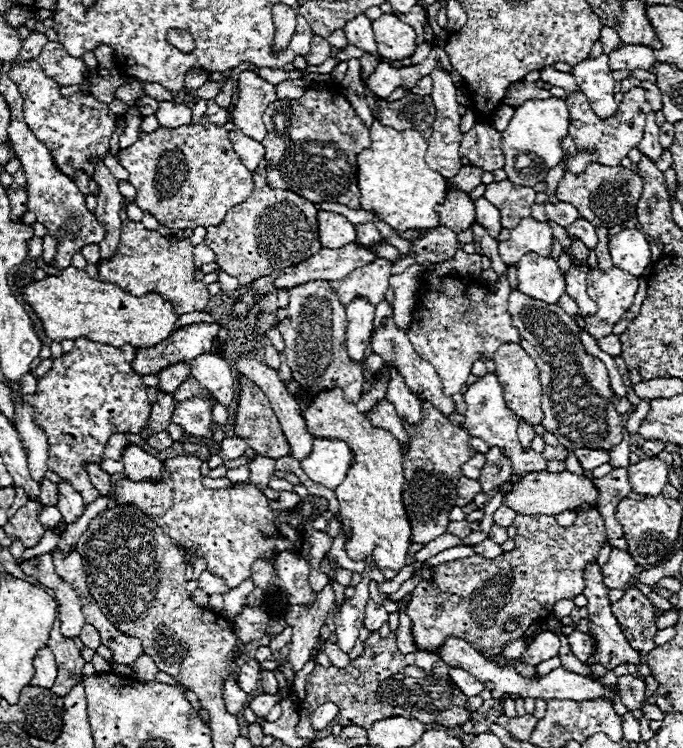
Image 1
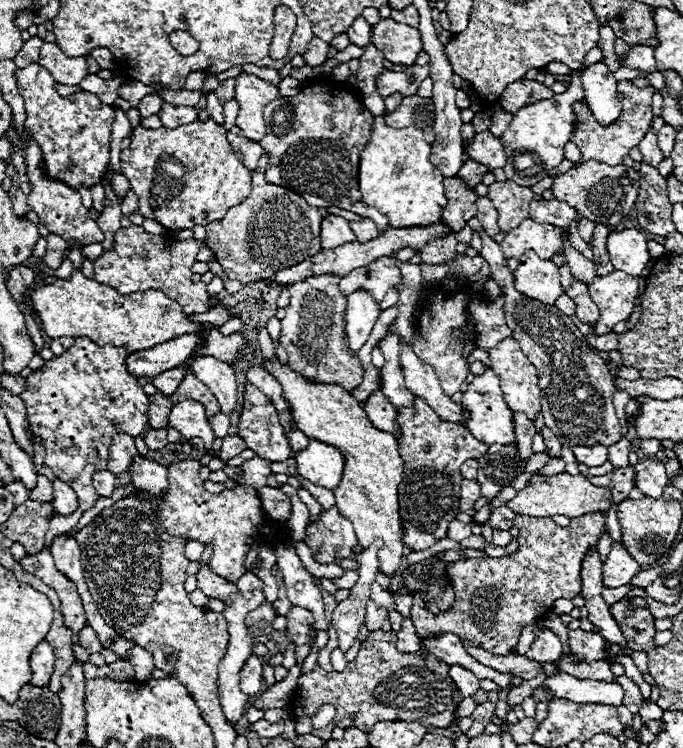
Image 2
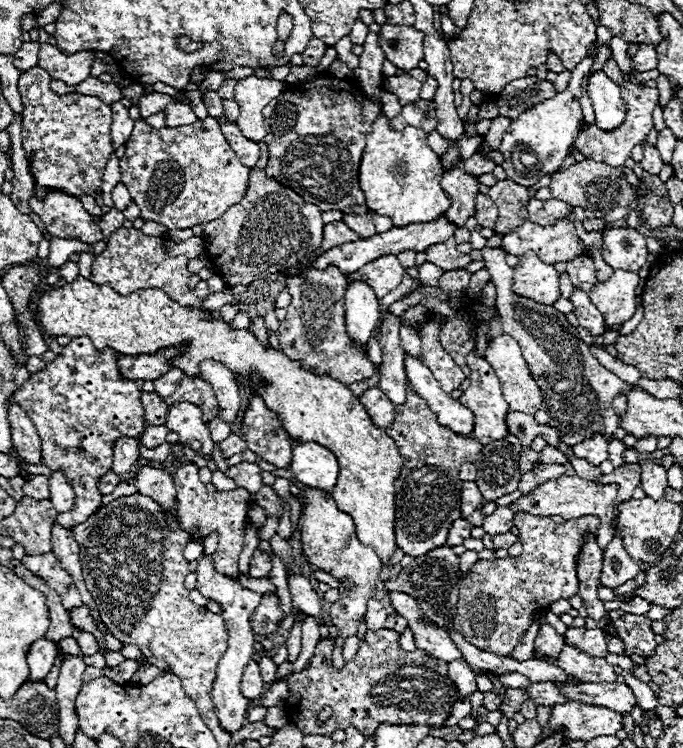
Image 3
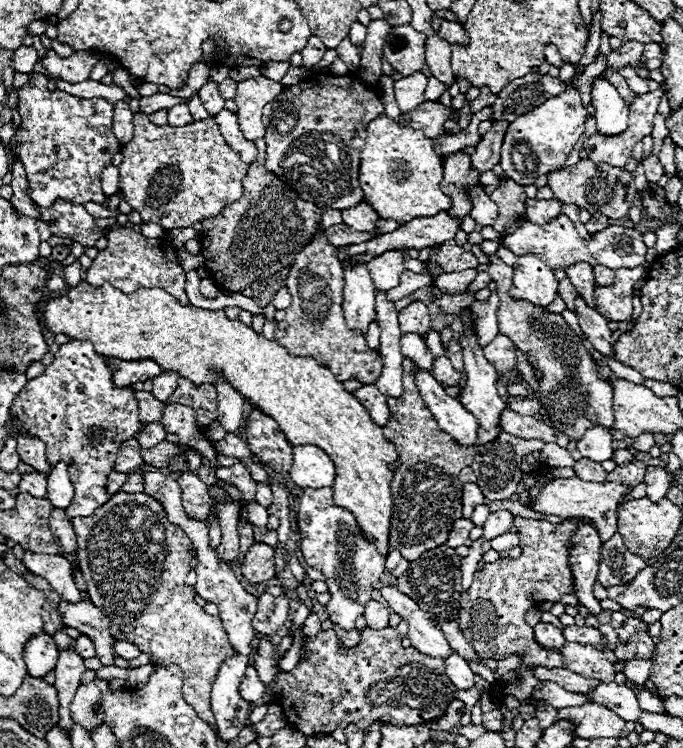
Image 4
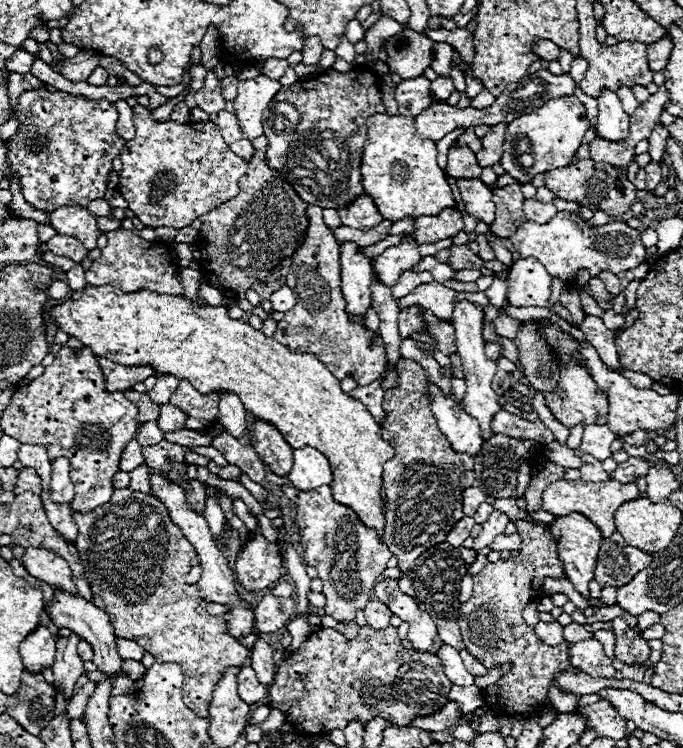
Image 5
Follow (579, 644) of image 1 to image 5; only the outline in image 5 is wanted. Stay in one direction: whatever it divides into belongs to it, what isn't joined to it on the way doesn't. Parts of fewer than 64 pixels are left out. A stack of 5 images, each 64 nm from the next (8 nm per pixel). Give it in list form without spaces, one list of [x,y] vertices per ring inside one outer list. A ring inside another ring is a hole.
[[[572,622],[572,624],[564,626],[564,638],[566,638],[566,642],[578,642],[584,638],[594,638],[594,632],[588,632],[584,626]]]

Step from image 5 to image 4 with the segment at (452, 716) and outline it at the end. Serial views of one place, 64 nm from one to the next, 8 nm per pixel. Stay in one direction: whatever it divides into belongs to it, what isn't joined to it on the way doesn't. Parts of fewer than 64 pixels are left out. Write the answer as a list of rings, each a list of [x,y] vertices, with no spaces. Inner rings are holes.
[[[454,700],[454,702],[448,706],[444,718],[440,718],[440,722],[428,722],[428,724],[424,724],[424,726],[428,726],[430,730],[450,730],[452,726],[456,726],[456,724],[460,722],[464,710],[466,710],[466,704],[460,702],[460,700]]]

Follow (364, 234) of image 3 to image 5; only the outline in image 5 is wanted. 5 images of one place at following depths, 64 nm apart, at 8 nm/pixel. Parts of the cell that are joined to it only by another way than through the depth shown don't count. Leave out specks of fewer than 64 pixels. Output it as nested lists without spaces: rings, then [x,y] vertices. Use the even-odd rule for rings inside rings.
[[[362,194],[362,198],[356,198],[356,202],[350,206],[340,208],[338,214],[344,226],[352,226],[356,230],[368,230],[382,222],[380,212],[376,210],[372,198],[366,198],[366,194]]]

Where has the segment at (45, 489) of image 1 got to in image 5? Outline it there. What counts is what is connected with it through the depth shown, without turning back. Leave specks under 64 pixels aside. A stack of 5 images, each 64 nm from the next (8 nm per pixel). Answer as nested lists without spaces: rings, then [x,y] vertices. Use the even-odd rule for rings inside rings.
[[[24,468],[20,472],[14,494],[22,494],[22,492],[28,492],[28,490],[34,492],[34,494],[40,494],[40,490],[42,490],[42,480],[40,480],[40,476],[32,468]]]

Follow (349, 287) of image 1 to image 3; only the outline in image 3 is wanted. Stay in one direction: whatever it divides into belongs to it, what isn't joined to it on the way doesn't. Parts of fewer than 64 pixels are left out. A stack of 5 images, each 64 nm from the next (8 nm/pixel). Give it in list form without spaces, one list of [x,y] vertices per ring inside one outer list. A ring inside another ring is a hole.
[[[388,254],[384,258],[376,258],[376,262],[370,262],[368,266],[362,266],[354,274],[348,274],[348,284],[354,280],[364,280],[376,294],[376,298],[384,298],[392,288],[402,284],[404,268],[400,266],[398,258],[394,254]]]

